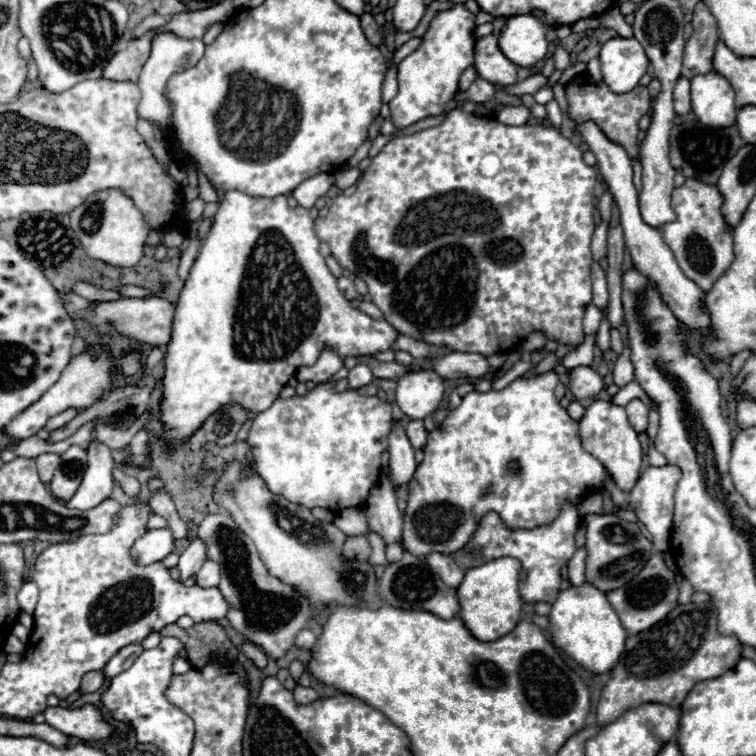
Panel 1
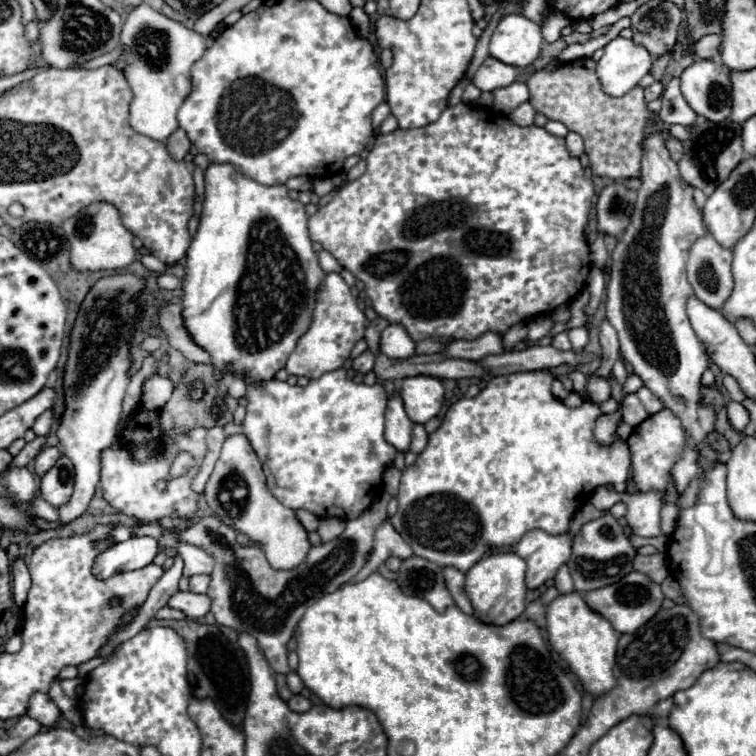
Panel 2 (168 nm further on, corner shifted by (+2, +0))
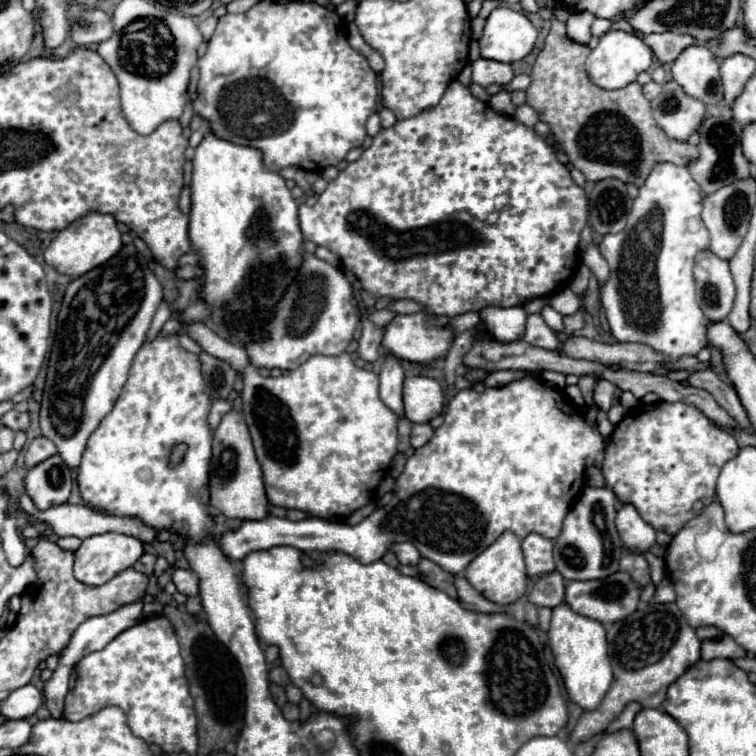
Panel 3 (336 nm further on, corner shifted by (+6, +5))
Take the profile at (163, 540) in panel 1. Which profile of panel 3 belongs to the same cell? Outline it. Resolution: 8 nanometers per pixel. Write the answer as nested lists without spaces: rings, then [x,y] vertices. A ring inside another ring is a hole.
[[[98,534],[98,536],[90,536],[82,542],[82,546],[76,550],[76,562],[74,562],[74,576],[80,582],[86,582],[90,586],[100,586],[104,582],[108,582],[110,578],[114,578],[118,572],[130,568],[136,564],[136,560],[144,554],[144,544],[134,538],[134,536],[126,536],[126,534]]]

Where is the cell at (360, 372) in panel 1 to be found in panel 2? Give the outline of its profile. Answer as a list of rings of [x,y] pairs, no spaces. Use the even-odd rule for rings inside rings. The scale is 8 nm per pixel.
[[[364,351],[362,355],[358,355],[356,359],[354,359],[354,371],[358,371],[358,373],[368,373],[368,371],[372,371],[372,367],[374,367],[374,355],[370,353],[370,351]]]

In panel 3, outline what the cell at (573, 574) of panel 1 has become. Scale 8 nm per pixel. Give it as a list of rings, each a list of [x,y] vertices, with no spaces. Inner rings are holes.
[[[556,570],[542,576],[534,590],[526,596],[528,602],[532,602],[534,606],[548,606],[554,608],[558,604],[564,602],[564,592],[566,592],[566,580],[562,578],[562,574],[558,574]]]

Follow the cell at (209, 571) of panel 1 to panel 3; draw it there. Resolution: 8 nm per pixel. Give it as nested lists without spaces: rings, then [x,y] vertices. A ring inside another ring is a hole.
[[[176,568],[174,574],[172,574],[172,580],[174,580],[178,592],[182,592],[186,596],[198,596],[198,592],[200,592],[200,580],[198,580],[198,576],[192,570]]]

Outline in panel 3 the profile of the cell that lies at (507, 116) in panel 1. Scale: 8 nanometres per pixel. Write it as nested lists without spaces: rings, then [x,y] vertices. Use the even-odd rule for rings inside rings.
[[[528,104],[518,106],[518,108],[516,108],[516,112],[514,112],[514,118],[516,118],[518,122],[526,124],[526,126],[534,126],[534,124],[538,122],[538,114],[536,114]]]

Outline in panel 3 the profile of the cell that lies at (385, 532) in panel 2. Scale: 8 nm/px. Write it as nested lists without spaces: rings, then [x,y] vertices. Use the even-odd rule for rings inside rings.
[[[394,542],[390,546],[390,552],[396,554],[396,558],[398,558],[400,564],[412,564],[412,566],[416,566],[418,560],[420,560],[418,550],[412,544],[408,544],[408,542]]]

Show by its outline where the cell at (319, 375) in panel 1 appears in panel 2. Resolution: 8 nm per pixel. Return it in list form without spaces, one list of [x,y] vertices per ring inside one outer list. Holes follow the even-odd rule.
[[[326,273],[322,285],[316,291],[316,305],[312,311],[312,323],[308,331],[298,339],[294,351],[288,357],[286,371],[290,375],[304,375],[308,379],[316,379],[328,371],[340,369],[344,361],[350,357],[352,347],[364,337],[366,317],[356,305],[352,289],[344,283],[338,273]]]

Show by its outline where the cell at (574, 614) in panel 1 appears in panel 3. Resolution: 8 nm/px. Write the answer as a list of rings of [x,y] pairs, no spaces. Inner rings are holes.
[[[560,604],[552,610],[548,642],[554,654],[554,662],[564,678],[568,696],[584,710],[596,710],[614,680],[608,660],[608,640],[604,626],[598,620],[576,614],[568,604]]]

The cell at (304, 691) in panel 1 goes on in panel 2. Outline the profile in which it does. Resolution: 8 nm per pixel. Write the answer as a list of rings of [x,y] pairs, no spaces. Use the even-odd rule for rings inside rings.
[[[292,695],[292,699],[288,701],[288,707],[294,711],[294,713],[304,713],[310,709],[310,701],[302,695]]]

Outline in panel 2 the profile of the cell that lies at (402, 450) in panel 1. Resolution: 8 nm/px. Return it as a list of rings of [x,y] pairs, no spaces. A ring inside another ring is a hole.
[[[394,393],[388,399],[388,407],[386,407],[386,441],[392,443],[398,451],[408,451],[412,427],[414,423],[408,419],[404,411],[402,397]]]

